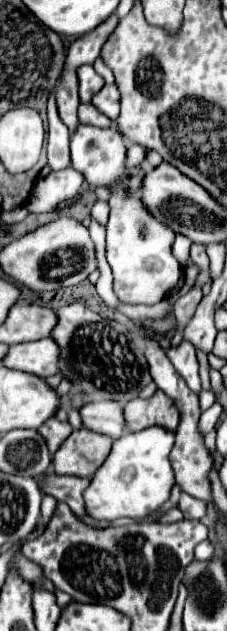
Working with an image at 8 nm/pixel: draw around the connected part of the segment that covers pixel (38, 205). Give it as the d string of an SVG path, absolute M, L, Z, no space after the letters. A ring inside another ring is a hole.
M73 167L49 173L45 179L39 179L31 189L31 197L25 207L29 213L49 213L55 211L63 201L73 199L83 185L83 175Z

